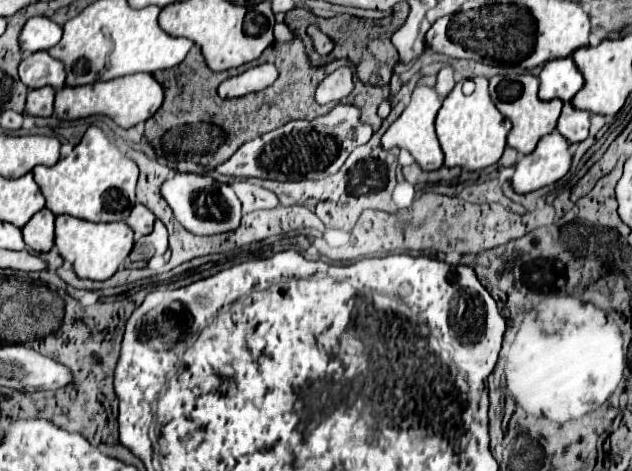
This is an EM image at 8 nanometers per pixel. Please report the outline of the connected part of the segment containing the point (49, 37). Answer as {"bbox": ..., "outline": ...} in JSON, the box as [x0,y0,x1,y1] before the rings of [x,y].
{"bbox":[20,16,62,58],"outline":[[[48,16],[30,18],[20,34],[23,58],[34,52],[40,52],[40,50],[50,50],[52,46],[56,46],[60,42],[60,38],[62,38],[60,24],[56,24]]]}

